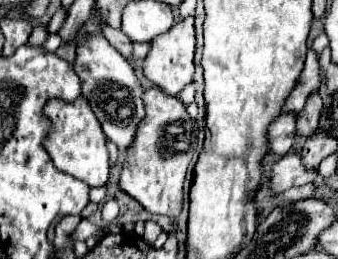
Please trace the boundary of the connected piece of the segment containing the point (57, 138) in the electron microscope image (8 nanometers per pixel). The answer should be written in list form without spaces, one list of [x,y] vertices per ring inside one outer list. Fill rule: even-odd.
[[[79,96],[75,102],[49,100],[43,108],[43,114],[51,122],[43,148],[51,156],[55,168],[75,176],[77,180],[83,180],[89,186],[105,186],[109,180],[109,152],[101,124],[95,118],[89,102],[83,96]]]

